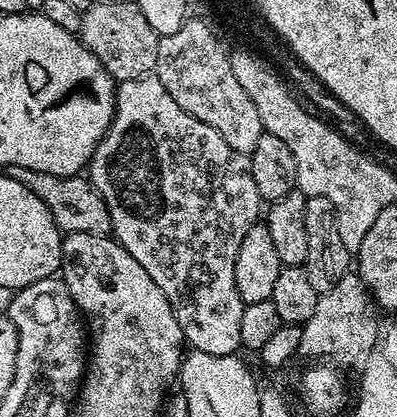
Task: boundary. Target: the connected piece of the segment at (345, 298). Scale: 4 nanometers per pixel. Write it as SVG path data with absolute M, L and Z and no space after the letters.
M348 272L344 275L332 290L324 292L320 295L317 307L313 310L313 317L302 325L302 338L299 350L311 352L311 354L325 354L325 352L333 352L333 354L349 354L355 356L359 352L363 352L367 346L375 344L379 341L381 334L381 324L379 328L379 308L372 298L370 292L359 279L358 275Z

